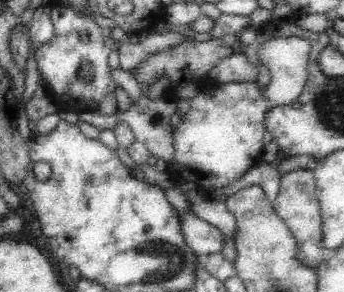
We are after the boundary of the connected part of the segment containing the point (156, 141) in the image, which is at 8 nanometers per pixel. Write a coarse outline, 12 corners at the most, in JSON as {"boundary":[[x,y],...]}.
{"boundary":[[145,92],[112,115],[80,110],[98,130],[126,123],[151,155],[170,162],[175,139],[169,125],[176,104]]}

